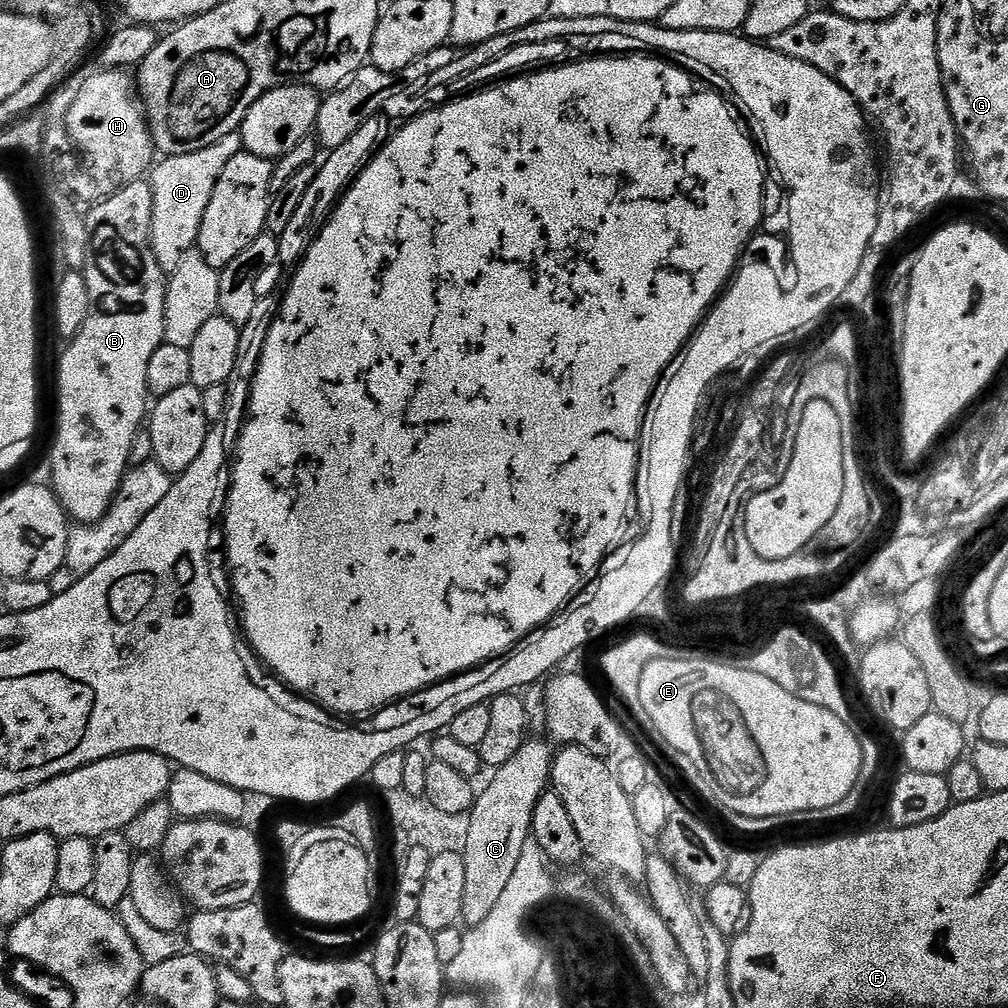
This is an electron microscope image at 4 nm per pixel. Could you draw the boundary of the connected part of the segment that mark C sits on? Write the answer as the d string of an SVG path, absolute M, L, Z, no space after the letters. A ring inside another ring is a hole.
M529 739L527 744L506 762L506 766L495 769L491 773L492 781L484 788L484 793L475 797L472 811L468 813L470 830L466 834L466 846L462 853L466 862L466 887L462 898L462 920L465 925L476 925L493 910L498 898L505 893L514 870L517 869L518 858L522 853L522 846L528 836L532 835L532 819L534 818L534 806L538 806L538 798L542 798L544 792L549 791L550 777L552 775L552 763L554 748L551 748L544 740Z

